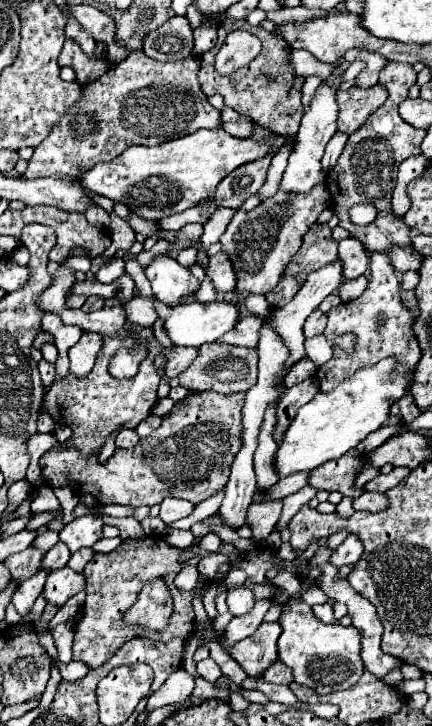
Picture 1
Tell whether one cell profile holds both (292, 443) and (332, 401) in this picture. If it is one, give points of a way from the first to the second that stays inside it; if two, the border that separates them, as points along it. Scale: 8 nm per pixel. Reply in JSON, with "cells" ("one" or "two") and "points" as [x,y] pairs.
{"cells":"one","points":[[313,423]]}

